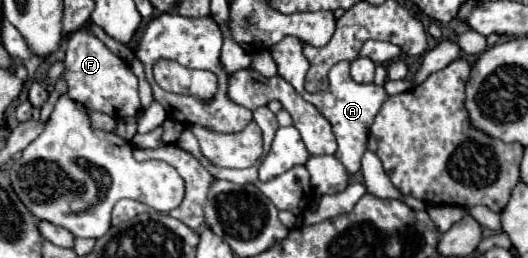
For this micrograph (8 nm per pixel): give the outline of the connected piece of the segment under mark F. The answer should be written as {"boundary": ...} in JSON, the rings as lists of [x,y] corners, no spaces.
{"boundary":[[[84,26],[78,32],[68,36],[68,48],[64,58],[64,74],[68,82],[68,96],[80,102],[86,108],[98,108],[98,112],[106,112],[114,118],[136,118],[142,112],[142,104],[138,98],[138,80],[130,72],[130,66],[112,54],[96,36],[90,34],[90,28]]]}

